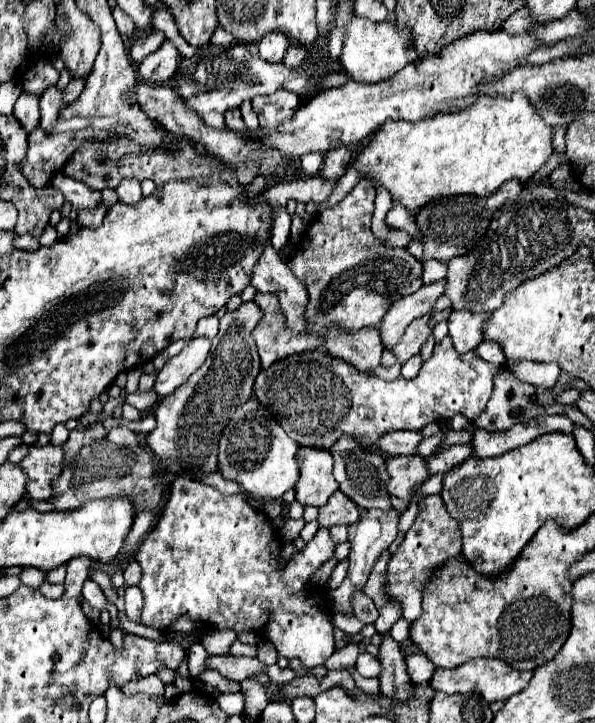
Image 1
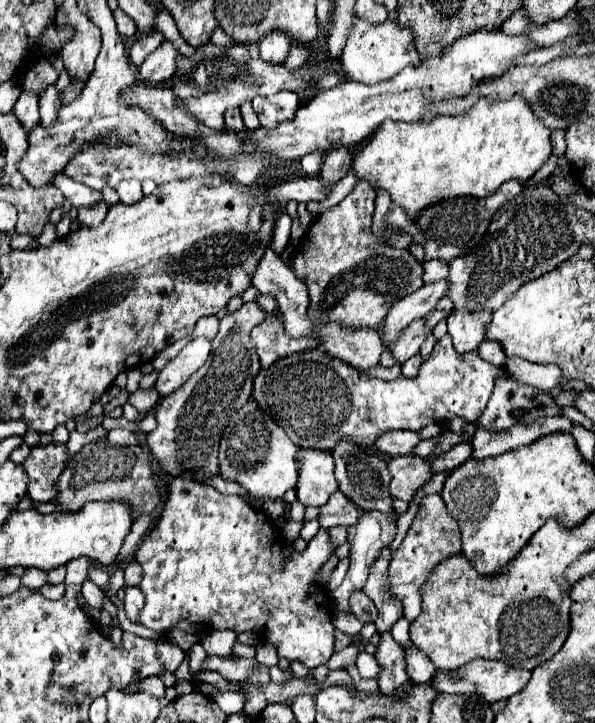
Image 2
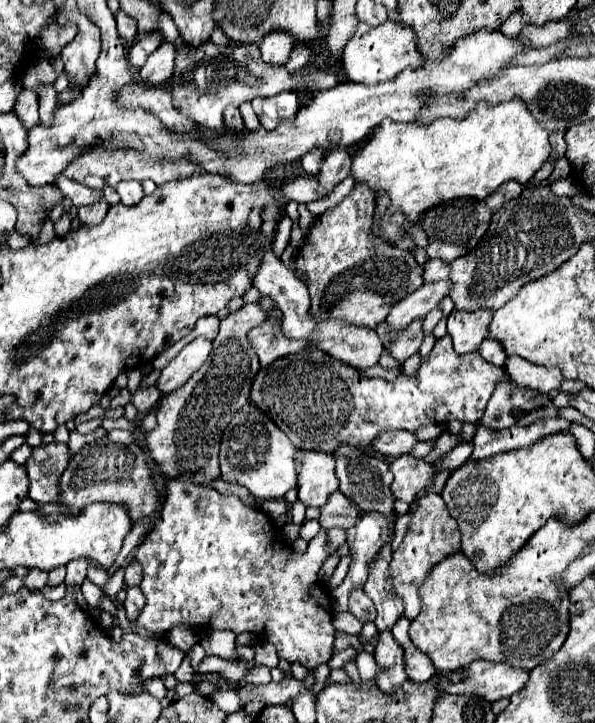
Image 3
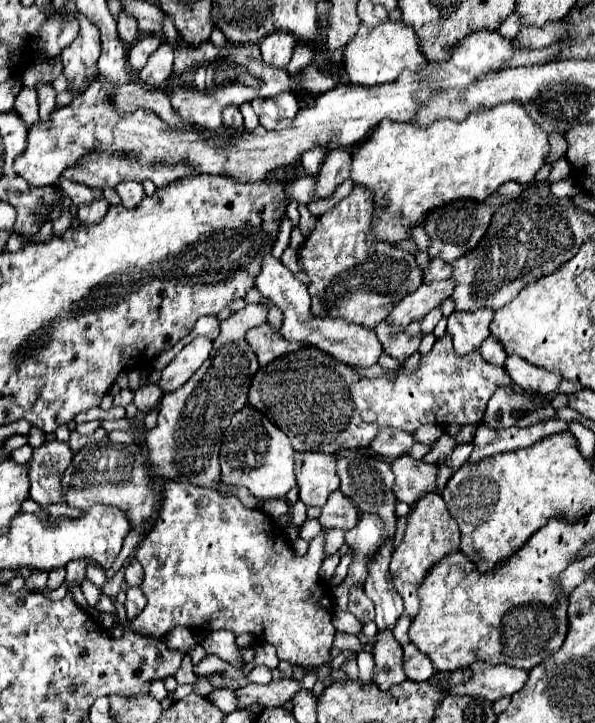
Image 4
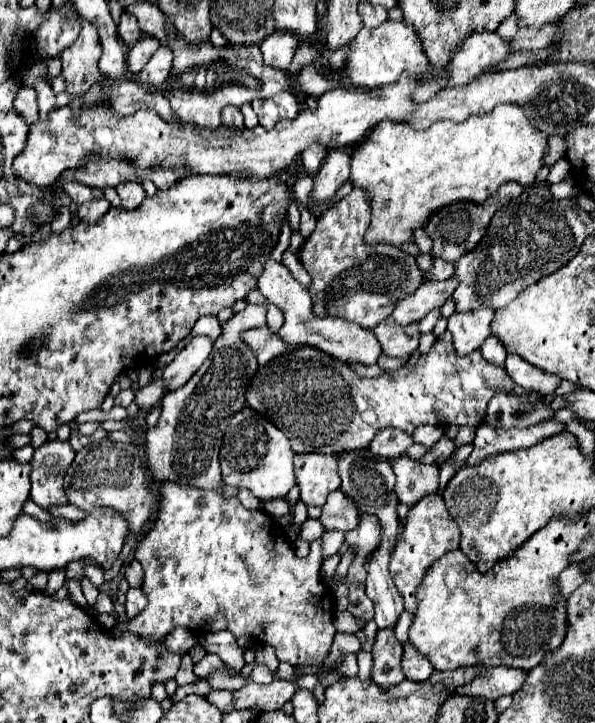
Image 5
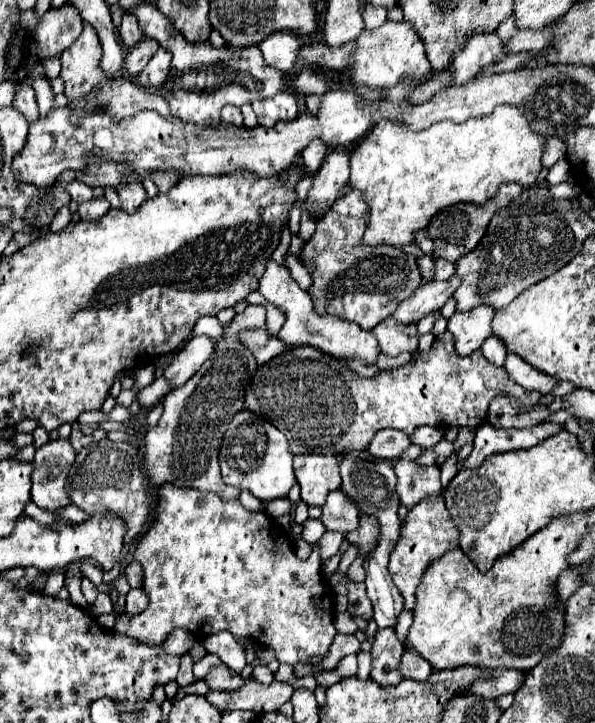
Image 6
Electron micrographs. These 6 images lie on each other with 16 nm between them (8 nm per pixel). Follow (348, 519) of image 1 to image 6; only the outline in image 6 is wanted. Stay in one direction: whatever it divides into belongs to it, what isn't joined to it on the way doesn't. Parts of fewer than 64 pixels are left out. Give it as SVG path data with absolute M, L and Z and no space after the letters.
M334 490L328 494L326 504L322 506L320 520L324 522L326 530L348 534L358 528L358 508L342 490Z

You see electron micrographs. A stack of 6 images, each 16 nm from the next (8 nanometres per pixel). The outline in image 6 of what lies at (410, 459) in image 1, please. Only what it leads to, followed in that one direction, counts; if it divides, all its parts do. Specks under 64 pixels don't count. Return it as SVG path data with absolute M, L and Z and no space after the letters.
M396 460L394 472L398 476L398 494L400 502L406 508L416 506L428 496L440 496L440 468L438 466L418 466L412 460Z

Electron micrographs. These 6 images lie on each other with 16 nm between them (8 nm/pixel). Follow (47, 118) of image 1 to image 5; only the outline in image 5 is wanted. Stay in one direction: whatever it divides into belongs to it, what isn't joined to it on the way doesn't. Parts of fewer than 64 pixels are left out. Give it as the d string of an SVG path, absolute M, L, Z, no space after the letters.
M36 80L34 90L38 94L38 106L40 106L40 118L46 118L48 112L54 108L54 92L52 86L46 80Z

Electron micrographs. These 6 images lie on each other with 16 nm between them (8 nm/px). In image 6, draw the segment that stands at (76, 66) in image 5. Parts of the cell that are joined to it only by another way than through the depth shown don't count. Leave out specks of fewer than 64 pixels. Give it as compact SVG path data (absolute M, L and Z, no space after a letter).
M84 24L82 36L60 56L60 62L62 62L60 78L64 80L64 94L68 98L68 108L72 110L72 114L70 114L72 124L80 124L84 112L94 112L100 108L106 110L116 120L136 116L136 112L142 112L142 110L156 110L162 116L170 116L168 102L162 96L158 96L156 90L134 84L132 80L126 80L126 78L108 76L100 68L100 58L102 58L102 48L100 48L98 36L92 30L92 26L88 26L88 24Z

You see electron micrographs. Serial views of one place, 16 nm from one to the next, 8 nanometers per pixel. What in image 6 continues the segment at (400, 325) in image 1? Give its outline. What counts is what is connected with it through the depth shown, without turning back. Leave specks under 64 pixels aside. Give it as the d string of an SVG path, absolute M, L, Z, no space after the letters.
M452 276L444 282L434 280L428 286L420 286L416 296L410 296L408 300L404 300L404 304L400 304L400 308L394 312L394 318L400 324L412 324L424 316L428 316L430 312L440 310L456 292L456 288L460 286L460 278Z

